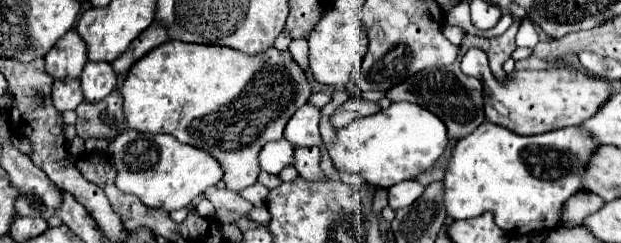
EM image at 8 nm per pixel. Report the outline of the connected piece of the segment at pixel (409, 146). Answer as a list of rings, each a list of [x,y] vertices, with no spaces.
[[[401,101],[339,129],[337,145],[329,147],[329,155],[337,169],[355,173],[375,187],[393,187],[429,169],[443,155],[447,143],[447,129],[439,117],[415,103]]]

